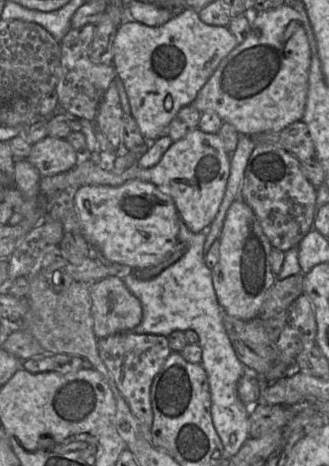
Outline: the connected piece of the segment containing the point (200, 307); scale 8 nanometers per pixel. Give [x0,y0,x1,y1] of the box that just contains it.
[123,219,251,449]

